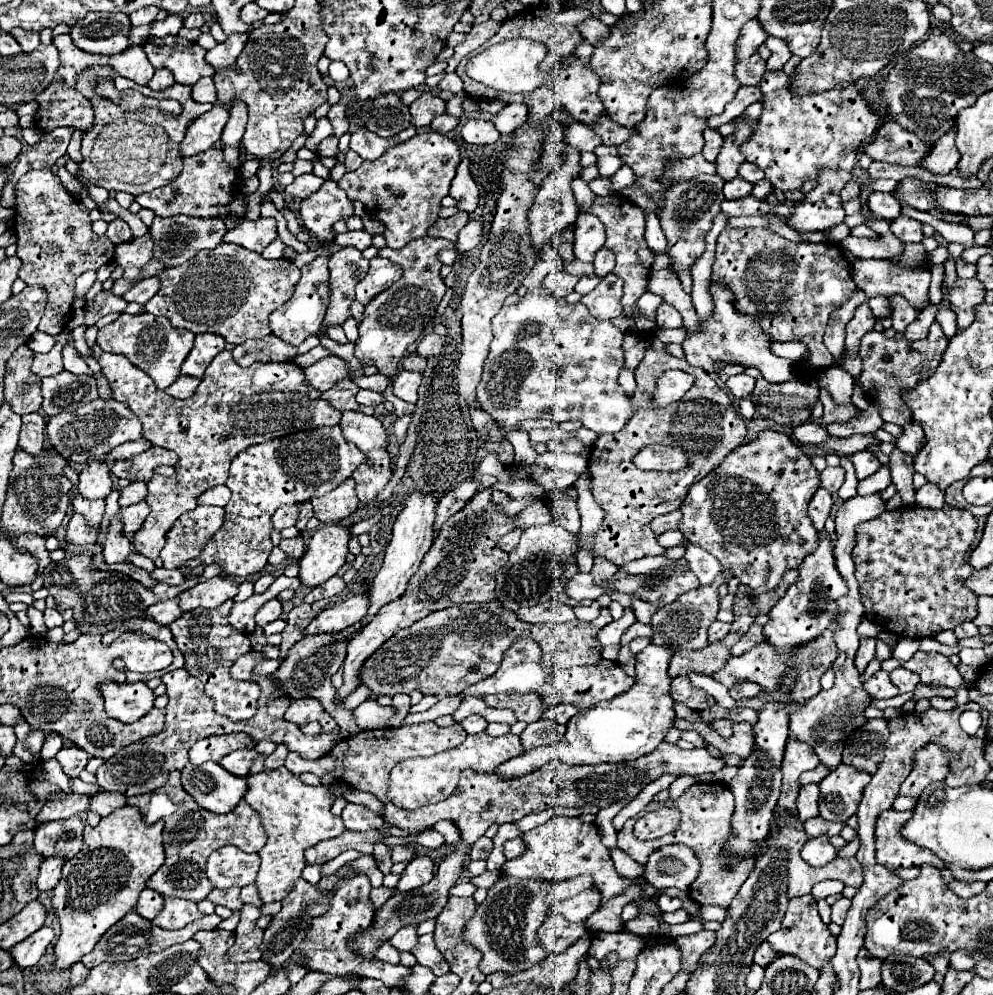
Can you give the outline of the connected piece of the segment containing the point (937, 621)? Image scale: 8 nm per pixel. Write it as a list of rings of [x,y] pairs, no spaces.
[[[944,505],[938,511],[912,507],[900,507],[896,511],[884,511],[872,521],[862,523],[856,529],[856,579],[860,583],[864,613],[880,629],[896,633],[898,637],[930,637],[946,629],[954,629],[960,623],[976,617],[976,595],[964,587],[964,579],[970,577],[968,551],[976,535],[976,519],[964,509]]]

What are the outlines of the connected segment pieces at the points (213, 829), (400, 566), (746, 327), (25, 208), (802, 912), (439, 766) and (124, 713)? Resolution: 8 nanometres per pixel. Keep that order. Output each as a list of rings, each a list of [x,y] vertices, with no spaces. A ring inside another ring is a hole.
[[[172,771],[170,779],[164,787],[160,787],[154,793],[148,795],[136,795],[128,799],[128,805],[134,805],[140,809],[144,819],[162,819],[164,825],[164,849],[166,849],[166,863],[162,869],[156,871],[148,879],[148,889],[154,889],[156,893],[164,897],[180,897],[180,899],[192,899],[192,901],[202,901],[208,897],[212,891],[212,885],[206,877],[206,859],[208,855],[222,847],[222,845],[236,845],[248,853],[256,853],[266,845],[266,833],[260,825],[260,817],[256,813],[250,813],[246,817],[244,805],[242,803],[236,811],[230,811],[228,815],[214,815],[192,801],[188,793],[184,793],[180,785],[180,773]]]
[[[414,489],[412,493],[408,493],[408,495],[404,497],[404,501],[402,501],[402,511],[398,513],[396,521],[394,521],[392,539],[390,539],[390,543],[388,543],[388,547],[386,547],[386,553],[384,553],[384,565],[380,567],[380,571],[378,571],[378,575],[376,575],[372,587],[368,589],[368,595],[370,595],[368,615],[366,615],[360,623],[356,623],[356,625],[344,629],[336,639],[342,639],[342,637],[350,639],[356,631],[360,631],[362,625],[366,625],[366,623],[376,615],[376,611],[378,611],[382,605],[386,605],[388,601],[394,601],[396,597],[400,597],[400,595],[406,591],[408,579],[416,573],[416,569],[420,567],[424,555],[428,553],[428,549],[430,549],[430,545],[432,545],[432,537],[434,537],[432,523],[436,521],[436,505],[438,505],[438,499],[436,499],[434,495],[430,495],[430,493],[420,491],[420,489]]]
[[[710,283],[710,293],[714,297],[714,317],[702,323],[704,325],[702,333],[688,333],[688,339],[682,345],[684,353],[686,353],[684,355],[686,361],[694,367],[702,367],[708,373],[716,369],[714,361],[756,367],[768,383],[786,383],[786,381],[796,379],[796,371],[798,371],[796,363],[790,359],[776,357],[768,351],[770,339],[760,331],[756,321],[748,315],[740,315],[734,311],[734,307],[732,307],[734,295],[720,283]]]
[[[50,169],[28,171],[18,181],[18,187],[18,215],[14,217],[14,231],[18,237],[16,255],[22,259],[18,277],[24,283],[40,283],[48,291],[46,311],[38,329],[58,335],[70,321],[76,277],[88,269],[110,263],[116,245],[108,237],[100,237],[92,231],[88,209],[60,185]]]
[[[812,895],[790,899],[788,911],[782,919],[782,927],[768,937],[768,943],[772,945],[772,949],[776,953],[794,955],[794,957],[806,961],[808,965],[812,965],[816,969],[820,969],[836,953],[836,937],[832,937],[826,929],[826,925],[822,923],[822,919],[818,915],[818,909],[816,909],[816,899]]]
[[[476,733],[468,735],[464,743],[460,743],[454,749],[448,749],[444,753],[432,755],[432,757],[418,757],[408,759],[396,765],[390,773],[390,783],[386,797],[402,809],[418,809],[422,805],[438,803],[447,799],[454,791],[459,781],[462,769],[474,769],[474,771],[494,771],[500,763],[520,755],[524,751],[520,737],[514,733],[506,733],[502,737],[490,737],[488,733]],[[432,797],[432,799],[430,799]]]
[[[104,683],[102,695],[106,713],[122,723],[134,723],[154,707],[152,689],[146,683]]]

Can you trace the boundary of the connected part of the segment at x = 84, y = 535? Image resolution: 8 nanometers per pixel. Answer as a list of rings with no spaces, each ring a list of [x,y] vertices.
[[[74,513],[70,517],[70,523],[66,527],[66,541],[74,545],[84,545],[84,543],[94,543],[98,535],[96,527],[90,527],[82,515]]]

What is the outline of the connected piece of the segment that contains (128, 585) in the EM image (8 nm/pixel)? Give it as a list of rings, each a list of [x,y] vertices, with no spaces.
[[[74,555],[74,557],[64,557],[58,563],[50,563],[42,571],[44,581],[48,583],[50,595],[56,599],[56,603],[62,609],[72,609],[74,611],[74,621],[78,625],[80,633],[88,635],[104,635],[110,629],[122,627],[126,621],[132,617],[140,615],[146,607],[168,601],[176,597],[180,591],[190,589],[192,585],[198,583],[196,577],[188,577],[180,587],[170,587],[166,583],[156,583],[154,587],[144,587],[142,583],[134,581],[132,577],[116,571],[94,571],[90,569],[90,555]]]

